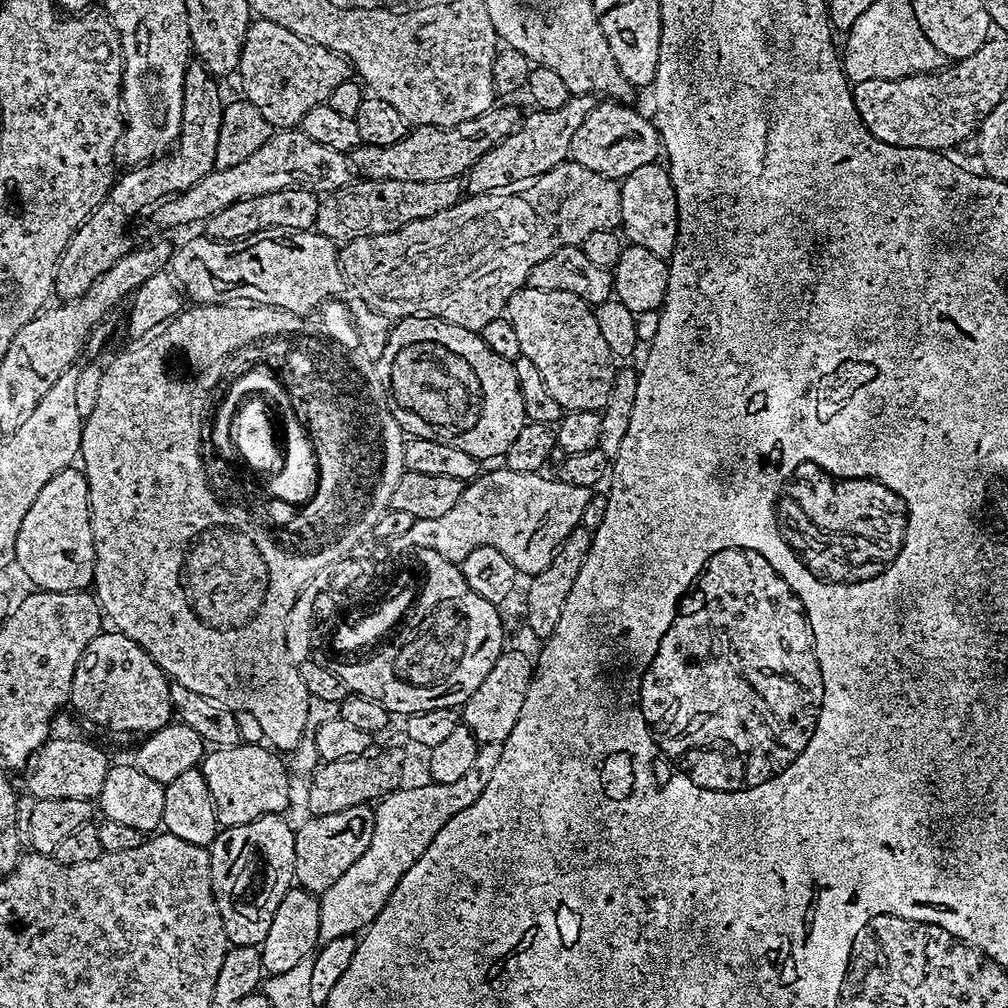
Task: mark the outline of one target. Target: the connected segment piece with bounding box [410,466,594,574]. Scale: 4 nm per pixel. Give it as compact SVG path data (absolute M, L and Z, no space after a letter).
M507 466L493 472L481 471L475 480L465 483L462 498L442 518L416 520L412 530L413 549L438 550L442 558L462 561L478 546L502 550L517 573L535 574L550 566L550 558L570 534L581 527L582 510L594 495L586 486L567 485L540 472L515 472Z

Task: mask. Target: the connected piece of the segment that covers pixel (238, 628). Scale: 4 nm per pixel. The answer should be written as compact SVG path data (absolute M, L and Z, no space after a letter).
M221 302L218 304L196 304L188 306L181 311L180 315L173 316L167 324L163 325L155 334L141 339L133 348L120 352L109 364L103 365L102 383L98 389L98 403L90 414L82 420L82 438L80 439L79 463L86 482L88 483L88 505L90 506L90 534L94 534L94 554L96 565L92 575L94 595L100 601L100 611L105 617L112 619L111 627L123 636L129 636L154 662L160 665L169 681L186 686L186 690L194 690L198 694L206 694L206 698L215 698L219 704L231 708L237 714L245 712L253 716L260 723L260 732L265 736L263 739L277 753L288 754L298 746L300 739L309 731L308 727L308 702L309 695L306 686L302 686L302 678L297 665L286 654L286 622L290 610L294 606L302 589L313 581L316 571L328 567L331 560L347 557L350 550L360 539L363 538L365 529L378 522L386 508L391 507L394 486L398 486L398 478L406 471L404 466L404 445L406 433L400 427L398 421L391 419L387 403L376 393L380 394L382 386L377 379L368 379L362 384L362 400L310 400L312 392L308 390L312 384L286 384L280 391L284 393L285 400L292 400L293 418L298 423L300 431L304 433L313 464L313 488L302 500L286 500L282 496L276 496L276 520L264 520L260 516L254 516L248 512L236 498L230 486L234 482L228 476L228 470L240 468L240 466L252 466L242 456L224 456L218 444L212 442L212 434L208 432L212 424L212 412L204 412L204 384L200 380L188 380L183 384L174 373L168 372L168 360L175 356L184 355L188 360L196 360L199 356L213 356L220 360L223 356L239 353L246 346L246 342L254 342L262 334L291 338L301 331L301 317L284 308L271 306L259 306L260 308L239 308L236 304Z

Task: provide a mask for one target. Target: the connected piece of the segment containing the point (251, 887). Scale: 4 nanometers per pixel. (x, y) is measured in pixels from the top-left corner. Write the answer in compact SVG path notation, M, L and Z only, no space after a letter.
M277 814L274 816L263 816L254 822L246 822L245 824L234 826L233 828L224 826L217 831L216 837L212 840L208 854L210 862L212 863L210 866L212 893L216 899L218 914L222 918L222 926L226 930L226 938L228 939L229 945L250 946L251 948L254 948L261 944L266 938L266 933L270 930L270 921L274 919L274 910L278 910L278 902L282 902L282 898L286 898L288 891L294 887L294 881L296 878L296 875L294 874L294 838L296 837L296 833L293 825L288 825L287 822L283 820L284 818L283 815Z

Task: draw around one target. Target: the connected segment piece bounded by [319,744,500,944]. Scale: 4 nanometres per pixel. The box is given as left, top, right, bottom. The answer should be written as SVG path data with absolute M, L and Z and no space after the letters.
M481 744L478 758L474 758L474 766L470 766L469 772L463 778L458 778L458 782L441 784L423 782L424 784L418 785L417 788L401 786L375 805L374 838L370 838L370 846L366 846L366 854L362 854L362 858L358 858L358 862L354 862L354 866L350 866L350 870L346 870L346 874L342 874L338 882L334 882L334 886L330 886L330 890L319 893L320 944L334 942L334 938L363 933L364 929L374 922L374 918L378 918L390 894L394 894L398 882L402 882L406 870L410 870L410 866L414 866L414 862L418 862L418 858L426 854L426 846L434 842L434 834L438 834L438 830L442 830L442 826L446 826L446 822L450 822L450 818L454 818L458 810L466 810L466 806L474 803L478 794L486 790L486 782L490 782L490 774L494 774L494 766L498 766L499 757L500 745Z

